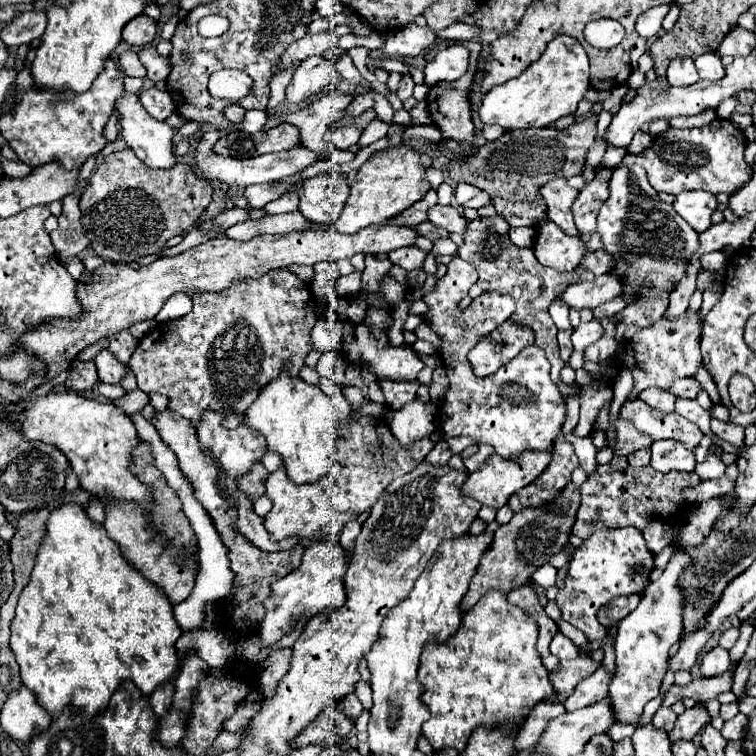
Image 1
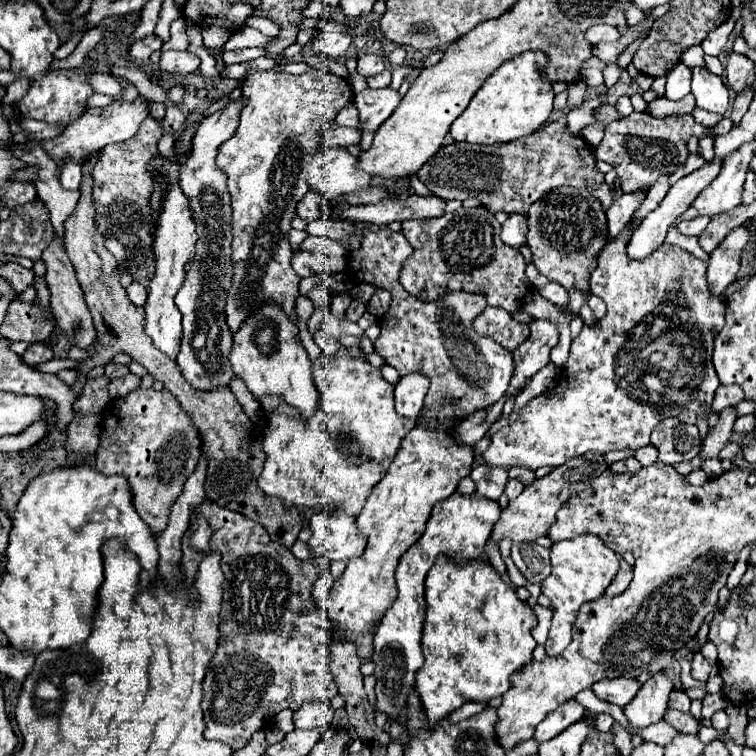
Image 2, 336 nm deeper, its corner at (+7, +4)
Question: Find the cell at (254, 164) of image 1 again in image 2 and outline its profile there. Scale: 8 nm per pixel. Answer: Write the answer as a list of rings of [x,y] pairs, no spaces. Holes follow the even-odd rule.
[[[366,89],[354,95],[354,105],[360,111],[360,133],[376,131],[398,107],[400,95],[392,89]]]

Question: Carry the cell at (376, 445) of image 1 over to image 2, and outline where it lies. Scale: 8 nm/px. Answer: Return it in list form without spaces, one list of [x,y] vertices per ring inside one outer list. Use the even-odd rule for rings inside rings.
[[[320,355],[318,361],[314,363],[314,381],[316,381],[316,385],[320,389],[320,405],[316,409],[314,417],[310,417],[308,421],[302,421],[300,413],[294,407],[288,407],[282,399],[260,399],[262,409],[266,411],[268,421],[266,421],[266,427],[264,427],[264,445],[262,445],[262,449],[266,453],[266,463],[264,463],[264,471],[262,471],[260,479],[258,479],[258,487],[266,495],[270,495],[270,497],[278,497],[286,507],[296,507],[296,509],[306,509],[306,507],[308,509],[324,509],[333,505],[334,509],[336,507],[342,507],[348,515],[354,515],[356,517],[362,511],[362,507],[364,507],[370,491],[374,489],[374,485],[386,475],[388,467],[392,465],[392,461],[394,461],[394,457],[396,457],[396,453],[400,449],[400,443],[402,443],[404,435],[416,425],[416,421],[404,419],[402,415],[396,413],[396,409],[394,409],[394,385],[388,383],[382,377],[380,369],[374,369],[364,357],[340,357],[340,355],[326,357],[326,355]]]

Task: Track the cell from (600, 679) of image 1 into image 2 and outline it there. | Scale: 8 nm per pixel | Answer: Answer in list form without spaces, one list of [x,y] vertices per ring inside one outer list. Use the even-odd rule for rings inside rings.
[[[570,699],[568,703],[562,703],[560,707],[556,707],[554,711],[550,711],[544,721],[536,727],[536,735],[534,739],[538,739],[540,743],[556,737],[558,733],[562,733],[568,725],[572,725],[572,721],[578,721],[582,715],[586,713],[586,709],[576,701]]]

